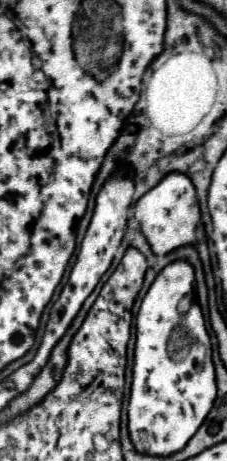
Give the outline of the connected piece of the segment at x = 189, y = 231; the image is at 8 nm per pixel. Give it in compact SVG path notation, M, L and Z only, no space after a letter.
M171 172L157 186L153 186L147 194L143 194L135 204L135 216L141 222L141 230L157 256L171 252L183 244L197 244L197 226L201 224L199 200L193 188L193 182L187 174Z

